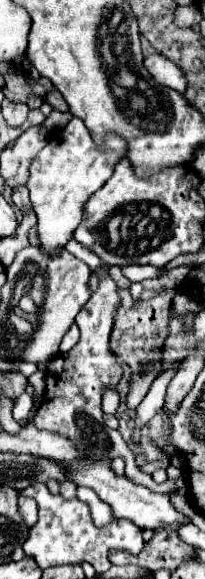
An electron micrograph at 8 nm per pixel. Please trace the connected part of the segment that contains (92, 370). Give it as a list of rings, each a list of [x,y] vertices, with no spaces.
[[[101,261],[99,269],[95,271],[99,287],[87,301],[87,305],[79,311],[77,323],[81,329],[81,339],[79,343],[67,351],[67,353],[57,353],[49,363],[47,363],[47,387],[45,387],[45,397],[43,403],[35,415],[35,423],[39,429],[47,431],[57,431],[71,441],[75,441],[81,449],[87,449],[87,455],[99,459],[99,457],[109,457],[113,459],[115,455],[121,455],[127,461],[124,469],[125,475],[129,475],[135,483],[143,483],[153,492],[168,495],[172,490],[179,490],[187,485],[187,475],[182,474],[174,480],[167,479],[164,483],[158,484],[153,481],[153,477],[145,471],[141,471],[135,463],[135,455],[129,449],[129,445],[123,441],[121,433],[117,429],[109,429],[103,423],[103,411],[101,411],[101,397],[107,387],[107,383],[117,383],[121,381],[123,367],[117,363],[115,355],[109,349],[109,335],[111,335],[111,325],[113,325],[113,313],[119,305],[117,297],[117,285],[109,277],[109,265]]]

